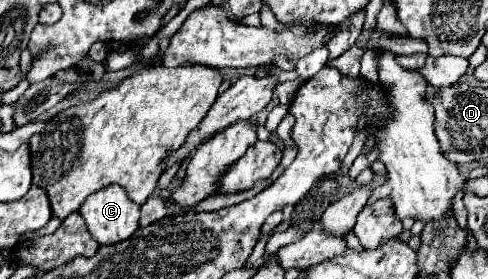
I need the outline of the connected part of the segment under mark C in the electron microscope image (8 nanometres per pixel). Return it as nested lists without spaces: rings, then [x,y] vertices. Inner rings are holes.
[[[109,184],[99,192],[93,192],[81,204],[79,212],[85,218],[91,236],[99,244],[123,242],[139,224],[139,206],[119,184]]]

